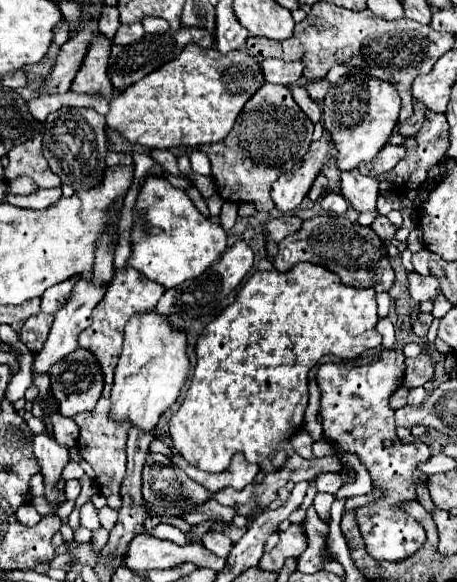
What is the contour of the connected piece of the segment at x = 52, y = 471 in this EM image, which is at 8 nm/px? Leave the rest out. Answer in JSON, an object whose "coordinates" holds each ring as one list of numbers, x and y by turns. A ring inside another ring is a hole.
{"coordinates":[[47,433,43,435,35,435,33,439,33,447,35,447,35,457,39,461,41,473,43,473,43,485,45,485,45,499,49,505,59,507,61,503,65,503,65,493,55,489,57,481,61,479,61,471,63,467,69,463,69,451,59,445,55,439,51,439]]}

